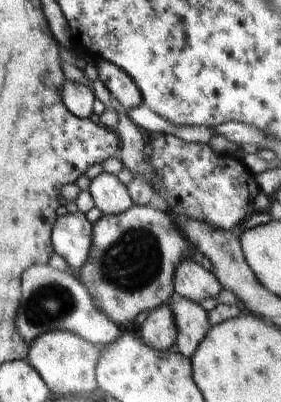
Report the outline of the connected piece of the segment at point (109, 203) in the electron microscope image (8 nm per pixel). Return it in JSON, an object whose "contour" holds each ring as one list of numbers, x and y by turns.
{"contour":[[106,171,91,180,89,192,102,215,117,215,134,205,127,186]]}

